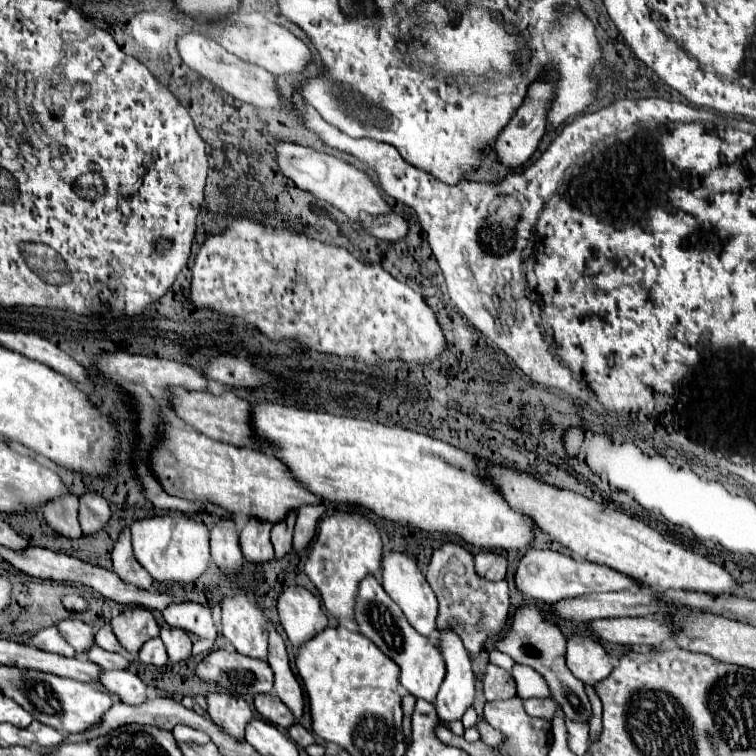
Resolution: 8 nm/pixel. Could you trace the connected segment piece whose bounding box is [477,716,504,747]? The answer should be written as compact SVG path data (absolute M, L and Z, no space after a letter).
M480 716L477 723L477 729L480 733L480 739L489 746L497 747L503 740L504 737L500 731L491 727L483 716Z

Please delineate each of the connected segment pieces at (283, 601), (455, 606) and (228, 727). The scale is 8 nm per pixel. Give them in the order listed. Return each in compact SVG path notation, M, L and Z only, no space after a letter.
M292 585L282 591L278 599L278 615L294 647L304 645L328 625L326 611L322 609L318 597L298 585Z
M446 543L434 551L432 561L428 565L426 579L440 603L440 613L436 621L438 631L440 633L448 629L454 631L462 639L470 659L474 659L482 651L484 643L506 627L508 583L506 581L482 581L482 577L474 573L472 555L456 543Z
M208 693L208 715L222 727L230 737L244 741L246 725L252 721L254 713L242 697L230 697L228 693Z

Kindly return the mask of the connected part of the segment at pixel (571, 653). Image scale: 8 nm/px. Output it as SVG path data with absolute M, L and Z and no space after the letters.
M576 635L568 639L566 665L574 677L588 685L592 681L600 681L602 677L606 677L606 673L610 673L612 669L612 663L604 647L586 635Z

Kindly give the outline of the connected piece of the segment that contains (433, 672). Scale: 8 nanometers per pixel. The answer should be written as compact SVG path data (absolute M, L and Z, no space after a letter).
M366 577L362 581L360 591L358 591L358 601L356 601L356 623L360 627L360 633L368 637L382 653L386 653L396 665L400 667L400 683L406 687L406 691L418 699L434 703L434 697L444 681L444 657L436 649L436 645L422 637L420 633L414 633L410 629L410 623L406 621L404 613L398 609L398 605L384 593L382 585L374 577Z

